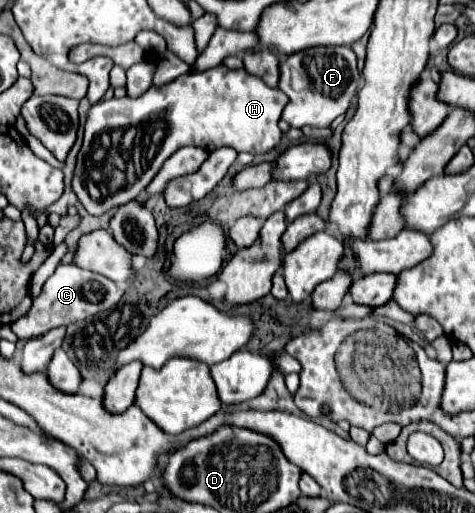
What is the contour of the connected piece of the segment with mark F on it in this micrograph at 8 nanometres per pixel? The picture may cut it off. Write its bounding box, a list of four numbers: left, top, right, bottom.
[280,46,360,128]

